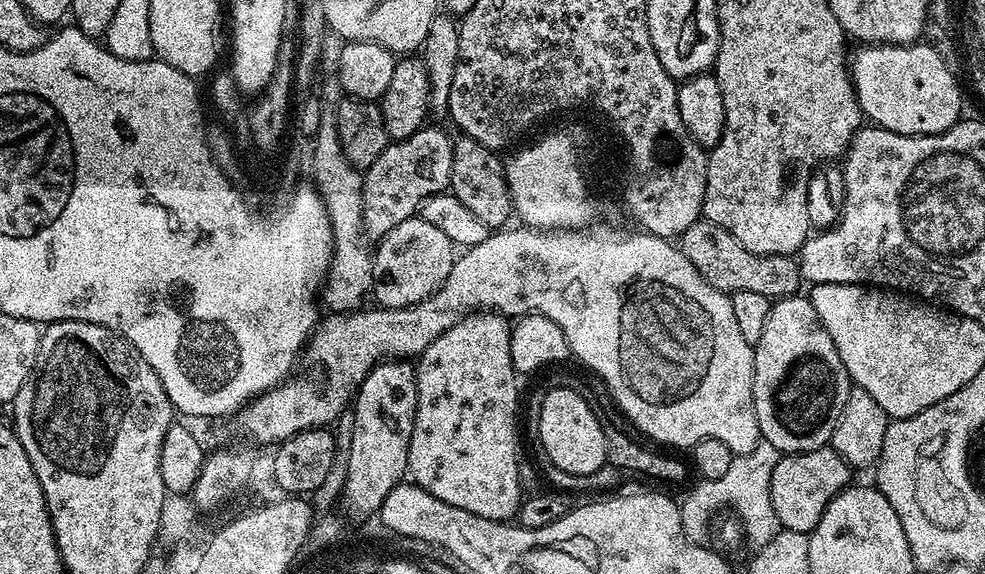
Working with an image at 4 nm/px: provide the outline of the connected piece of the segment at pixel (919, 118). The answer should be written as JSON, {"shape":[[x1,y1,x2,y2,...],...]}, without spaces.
{"shape":[[924,43,873,44,851,57,850,75,860,111,873,125,907,136,936,136,961,119,962,101,944,71,945,57]]}

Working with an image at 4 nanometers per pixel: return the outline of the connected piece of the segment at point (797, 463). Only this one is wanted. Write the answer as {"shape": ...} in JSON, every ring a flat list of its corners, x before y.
{"shape":[[831,446,781,455,778,466,774,466,774,474,770,474,770,502,774,502,774,514,778,514,781,529,811,534,818,526,826,506,830,506,832,499,849,487,851,480,848,479,851,476,854,476,853,469,849,468,847,462]]}

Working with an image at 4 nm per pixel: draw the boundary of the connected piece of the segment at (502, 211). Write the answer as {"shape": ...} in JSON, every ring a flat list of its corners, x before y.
{"shape":[[461,135,452,145,454,166,452,167,451,195,462,202,470,212,476,215,480,222,490,230,505,227,509,216,513,215,512,196,508,193,508,184,504,180,505,161,499,160,493,149,482,146,474,138]]}

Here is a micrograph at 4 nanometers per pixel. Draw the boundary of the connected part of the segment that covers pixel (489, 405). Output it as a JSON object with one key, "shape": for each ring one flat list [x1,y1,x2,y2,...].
{"shape":[[474,312,470,316,459,320,446,334,434,338,430,346,415,361,416,370,416,417,414,418,414,430,410,438,410,450,408,451,408,471,411,483,417,484,422,490,434,494,442,502,450,506,458,506,462,510,470,510,470,514,478,514,478,518,490,518,491,520,511,521,519,513,522,503,522,489,519,480,519,466,522,463,520,448,516,445,516,379,518,373,514,362,510,358,510,340,512,330,509,321,495,312]]}

